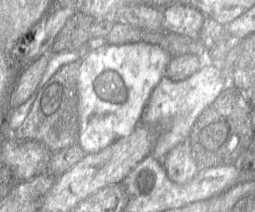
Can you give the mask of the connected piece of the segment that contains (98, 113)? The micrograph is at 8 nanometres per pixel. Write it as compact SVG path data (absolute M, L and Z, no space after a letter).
M137 42L106 43L81 59L77 76L80 124L77 144L86 154L97 153L134 131L171 58L160 46Z

